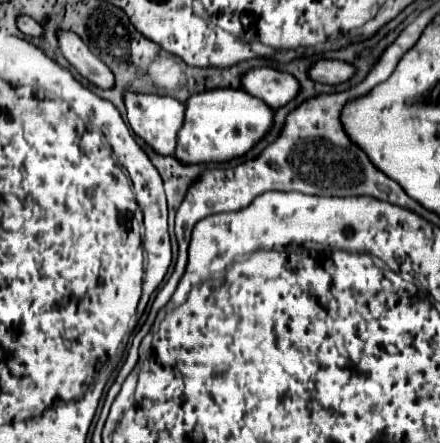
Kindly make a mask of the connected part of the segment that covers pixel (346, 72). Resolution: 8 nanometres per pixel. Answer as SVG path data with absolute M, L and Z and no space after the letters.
M317 60L309 66L307 74L311 80L315 82L321 82L321 84L341 84L345 80L349 80L353 76L355 68L347 62L341 62L341 60Z

